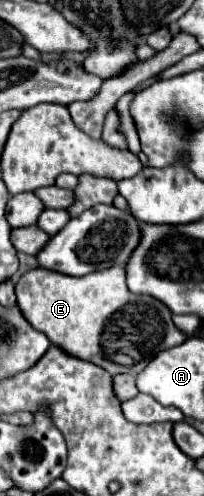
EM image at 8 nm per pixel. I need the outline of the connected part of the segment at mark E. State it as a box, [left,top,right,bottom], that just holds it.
[16,268,188,376]

